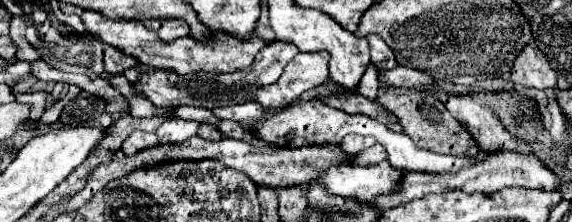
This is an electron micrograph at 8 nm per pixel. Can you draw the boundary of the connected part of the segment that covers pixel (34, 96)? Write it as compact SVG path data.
M44 91L30 93L18 93L16 99L18 102L29 104L31 106L30 118L40 120L44 113L47 93Z

